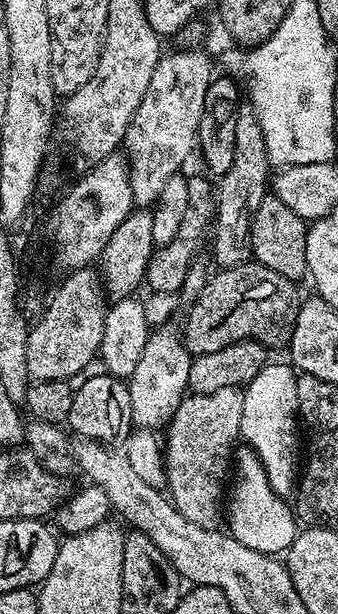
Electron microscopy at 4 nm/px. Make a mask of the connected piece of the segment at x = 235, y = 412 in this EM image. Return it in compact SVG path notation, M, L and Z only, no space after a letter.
M238 387L216 389L213 393L200 395L188 394L177 405L170 423L166 424L165 487L181 517L189 517L193 525L211 529L218 524L215 523L218 519L220 522L227 471L229 475L233 452L240 438L242 408L243 393Z

